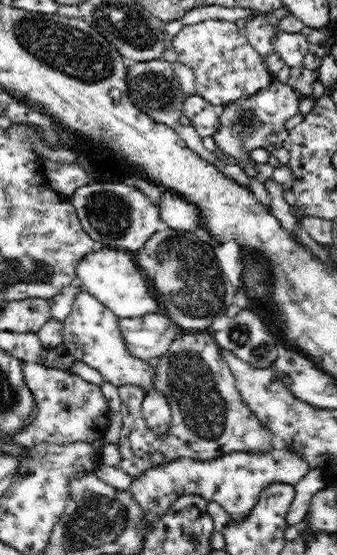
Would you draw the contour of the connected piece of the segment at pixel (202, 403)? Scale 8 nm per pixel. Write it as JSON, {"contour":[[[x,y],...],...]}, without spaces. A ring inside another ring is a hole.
{"contour":[[[210,330],[181,334],[164,355],[157,358],[153,385],[167,399],[172,412],[171,428],[167,436],[158,436],[146,426],[142,417],[144,390],[125,384],[119,389],[123,428],[120,434],[121,471],[132,477],[145,470],[169,464],[179,458],[217,460],[233,452],[269,453],[273,434],[265,428],[249,409],[236,387],[234,373],[223,360],[223,349],[216,344]]]}

